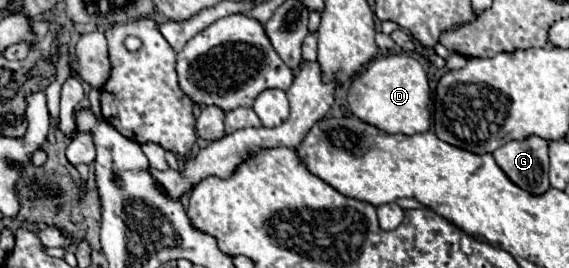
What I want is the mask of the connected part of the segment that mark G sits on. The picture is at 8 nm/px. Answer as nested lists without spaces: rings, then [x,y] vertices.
[[[529,137],[527,141],[509,141],[493,153],[503,173],[533,197],[549,191],[549,155],[547,141]]]

